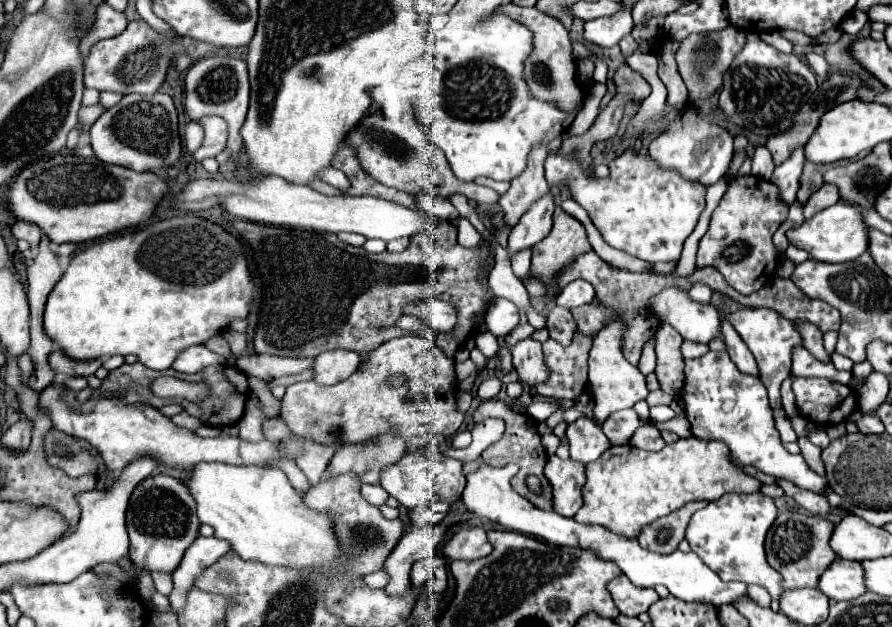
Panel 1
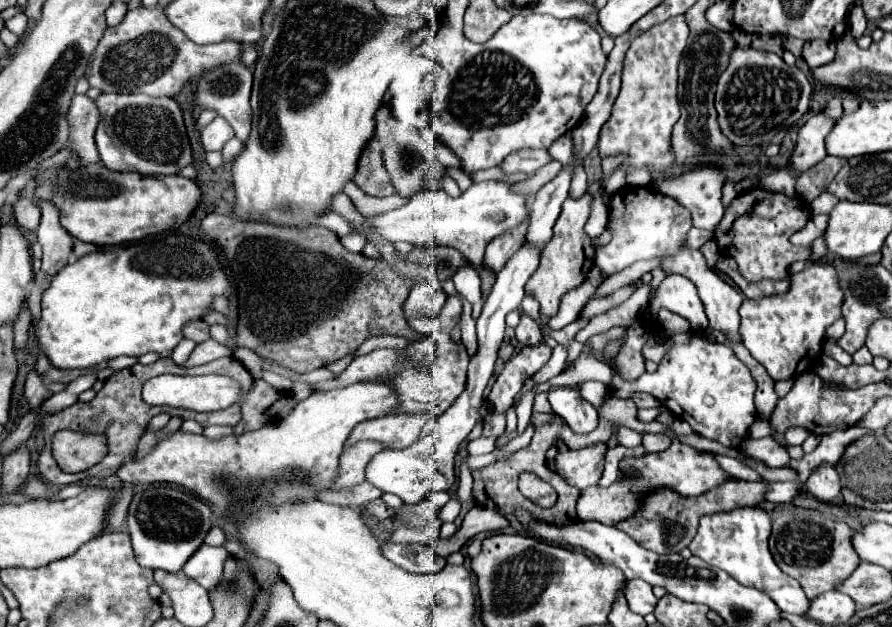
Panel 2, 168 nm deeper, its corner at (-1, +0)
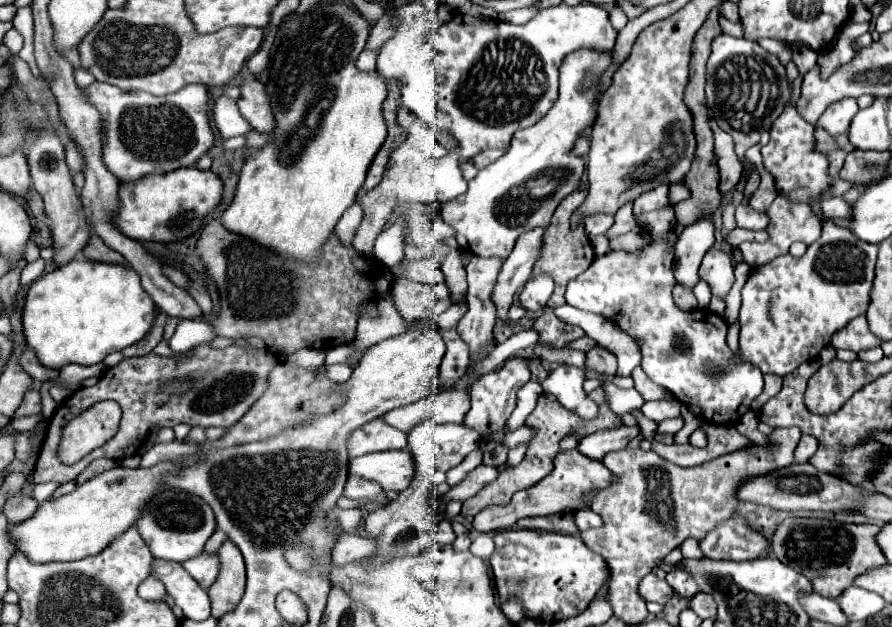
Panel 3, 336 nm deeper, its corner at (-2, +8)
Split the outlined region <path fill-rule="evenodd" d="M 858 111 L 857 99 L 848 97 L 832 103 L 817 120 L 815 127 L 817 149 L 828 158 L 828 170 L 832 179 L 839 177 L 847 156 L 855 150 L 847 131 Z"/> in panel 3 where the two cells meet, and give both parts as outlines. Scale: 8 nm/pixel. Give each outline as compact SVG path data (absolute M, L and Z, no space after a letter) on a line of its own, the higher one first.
M844 98L828 106L822 117L817 120L817 127L826 129L833 135L847 132L852 119L859 111L856 98Z
M815 127L815 139L817 149L820 149L828 158L831 178L836 179L847 156L855 150L855 146L850 142L847 132L833 135L819 127Z

